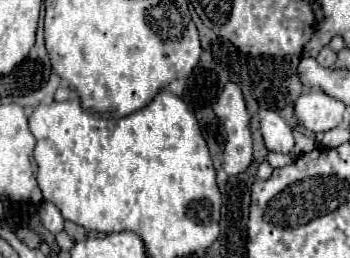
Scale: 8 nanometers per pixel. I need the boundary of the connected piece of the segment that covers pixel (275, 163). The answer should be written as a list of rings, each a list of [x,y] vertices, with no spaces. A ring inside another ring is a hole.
[[[269,153],[267,155],[267,161],[269,161],[269,165],[273,167],[273,169],[279,169],[279,167],[285,167],[285,165],[291,165],[293,161],[295,161],[295,153],[287,153],[287,155],[283,155],[283,153]]]

